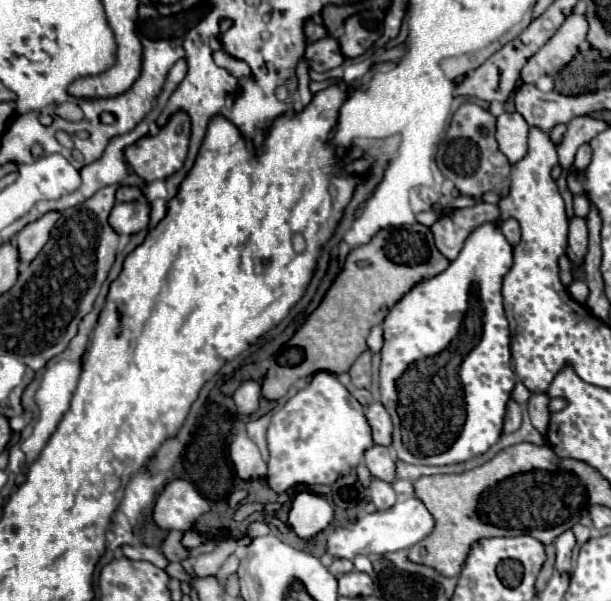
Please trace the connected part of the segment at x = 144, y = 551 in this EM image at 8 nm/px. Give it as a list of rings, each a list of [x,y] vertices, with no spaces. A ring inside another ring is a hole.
[[[123,545],[121,551],[123,551],[123,555],[129,557],[129,559],[143,559],[143,561],[149,561],[149,563],[161,567],[161,569],[167,565],[165,557],[163,557],[161,551],[155,549],[155,547],[133,547],[133,545]]]

